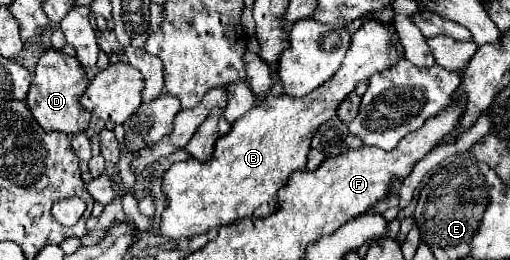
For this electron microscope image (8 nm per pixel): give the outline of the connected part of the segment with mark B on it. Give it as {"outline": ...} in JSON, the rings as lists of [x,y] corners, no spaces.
{"outline":[[[366,21],[352,35],[350,51],[330,83],[324,83],[306,97],[268,95],[260,99],[250,113],[242,115],[242,119],[232,125],[230,133],[216,141],[210,161],[200,163],[188,159],[174,163],[162,175],[166,207],[160,219],[160,235],[180,241],[208,233],[222,225],[234,225],[242,219],[268,217],[276,207],[274,199],[278,189],[286,185],[294,171],[306,167],[310,139],[318,125],[336,115],[338,105],[356,89],[360,81],[368,81],[372,73],[394,65],[400,53],[402,45],[392,25]]]}

